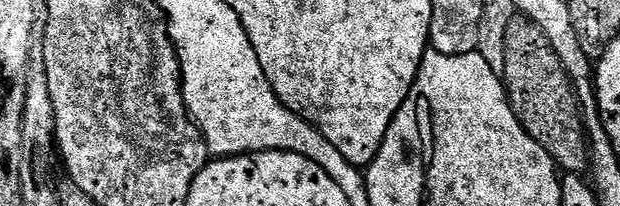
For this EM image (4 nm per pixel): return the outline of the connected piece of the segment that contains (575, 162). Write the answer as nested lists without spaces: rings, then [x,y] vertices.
[[[518,17],[508,26],[504,38],[503,76],[506,95],[523,129],[554,158],[563,172],[585,172],[588,148],[582,106],[578,104],[564,65],[560,65],[560,57],[556,57],[556,49],[552,49],[548,37],[544,37],[540,25],[531,19]]]

